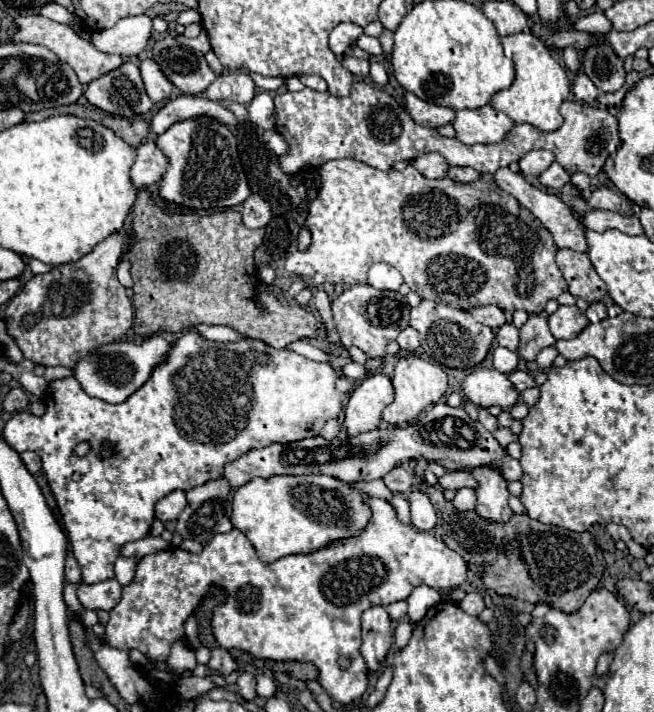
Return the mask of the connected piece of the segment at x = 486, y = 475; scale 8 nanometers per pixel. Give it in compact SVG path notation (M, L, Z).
M475 469L473 477L479 481L479 487L475 489L477 493L477 507L475 511L493 521L509 521L513 511L507 505L509 491L507 491L507 481L497 473L497 469Z

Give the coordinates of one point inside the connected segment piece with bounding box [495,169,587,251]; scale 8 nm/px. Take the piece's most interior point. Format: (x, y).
(552, 212)

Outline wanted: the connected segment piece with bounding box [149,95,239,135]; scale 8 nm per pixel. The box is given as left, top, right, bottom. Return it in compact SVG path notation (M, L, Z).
M179 95L177 99L163 105L157 113L153 113L149 125L151 125L153 135L161 135L173 123L189 119L189 117L199 117L199 115L209 115L209 117L225 123L225 125L237 125L239 123L235 119L235 115L229 113L227 109L223 109L217 101L211 101L207 97L199 97L199 95Z

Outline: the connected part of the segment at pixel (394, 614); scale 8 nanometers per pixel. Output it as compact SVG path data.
M407 601L391 603L391 605L387 605L385 609L387 609L387 613L389 613L389 617L391 617L393 621L399 621L399 619L403 619L403 617L407 615Z

